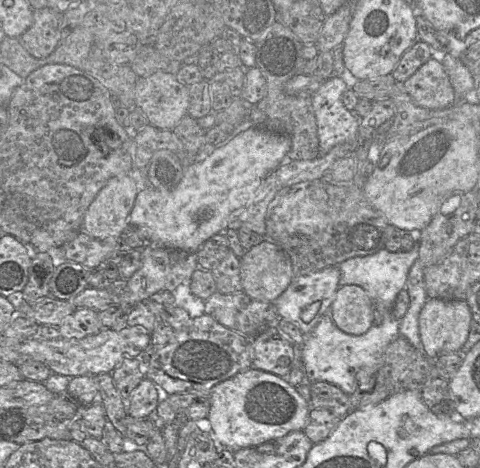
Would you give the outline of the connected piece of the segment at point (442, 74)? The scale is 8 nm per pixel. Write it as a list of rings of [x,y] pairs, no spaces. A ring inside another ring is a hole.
[[[432,57],[403,86],[417,105],[428,109],[448,108],[457,100],[443,64]]]

